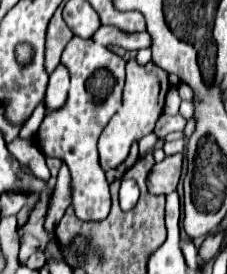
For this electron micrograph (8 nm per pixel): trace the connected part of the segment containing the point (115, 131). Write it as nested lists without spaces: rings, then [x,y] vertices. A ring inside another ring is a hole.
[[[132,57],[126,65],[126,85],[124,85],[124,103],[122,109],[116,111],[116,115],[110,119],[106,129],[100,135],[98,141],[98,153],[100,153],[100,165],[108,169],[116,169],[130,153],[130,147],[134,141],[140,141],[148,133],[154,131],[156,121],[160,119],[166,103],[166,93],[170,89],[168,73],[160,67],[156,67],[152,61],[146,65],[138,65],[138,61]]]

